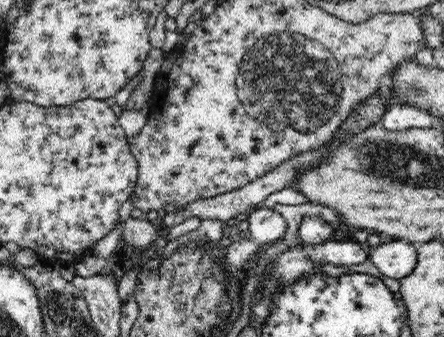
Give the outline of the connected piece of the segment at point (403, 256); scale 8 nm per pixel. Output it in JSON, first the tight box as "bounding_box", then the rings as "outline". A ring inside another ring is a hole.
{"bounding_box":[371,239,417,278],"outline":[[[392,239],[372,249],[371,261],[388,278],[408,276],[417,263],[416,244],[404,239]]]}

